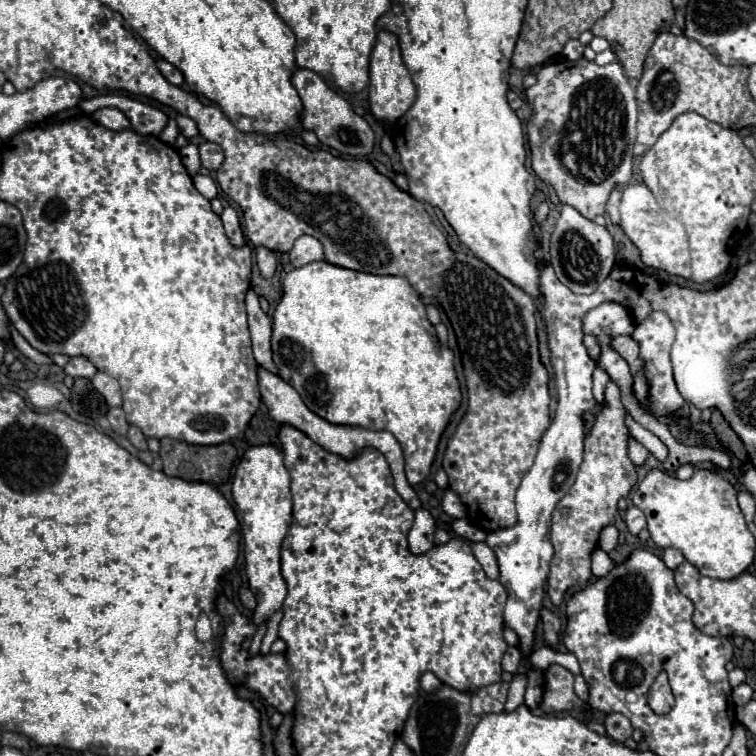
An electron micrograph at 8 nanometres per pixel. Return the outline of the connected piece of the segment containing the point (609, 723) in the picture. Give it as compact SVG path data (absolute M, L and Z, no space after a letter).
M610 713L606 717L604 727L606 727L608 735L618 743L624 743L632 735L632 723L622 713Z

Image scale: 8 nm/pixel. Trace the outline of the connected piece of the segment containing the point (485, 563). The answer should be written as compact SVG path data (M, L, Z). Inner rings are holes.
M472 543L470 547L472 547L474 557L476 557L478 563L482 565L484 573L486 573L490 579L498 579L498 561L496 561L494 551L492 551L486 543Z

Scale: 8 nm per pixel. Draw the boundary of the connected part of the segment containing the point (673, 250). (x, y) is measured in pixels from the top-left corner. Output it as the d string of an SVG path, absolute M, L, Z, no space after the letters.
M630 183L622 191L620 215L622 215L620 227L632 239L632 243L640 249L644 265L662 269L670 275L680 275L684 279L690 279L690 251L688 251L686 231L678 219L672 219L668 213L664 213L658 207L652 191L644 183L636 183L636 185Z

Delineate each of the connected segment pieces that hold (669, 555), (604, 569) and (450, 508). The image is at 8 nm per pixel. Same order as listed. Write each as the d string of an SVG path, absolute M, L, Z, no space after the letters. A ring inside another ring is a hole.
M664 549L662 559L664 559L664 563L666 563L670 569L676 569L676 567L684 561L684 555L682 555L678 549Z
M596 549L596 553L592 555L592 573L596 577L604 577L606 573L610 573L614 569L614 561L610 559L610 555L602 549Z
M446 491L444 499L442 499L442 507L446 511L446 515L450 515L452 519L460 519L464 517L464 505L460 503L460 497L452 491Z

